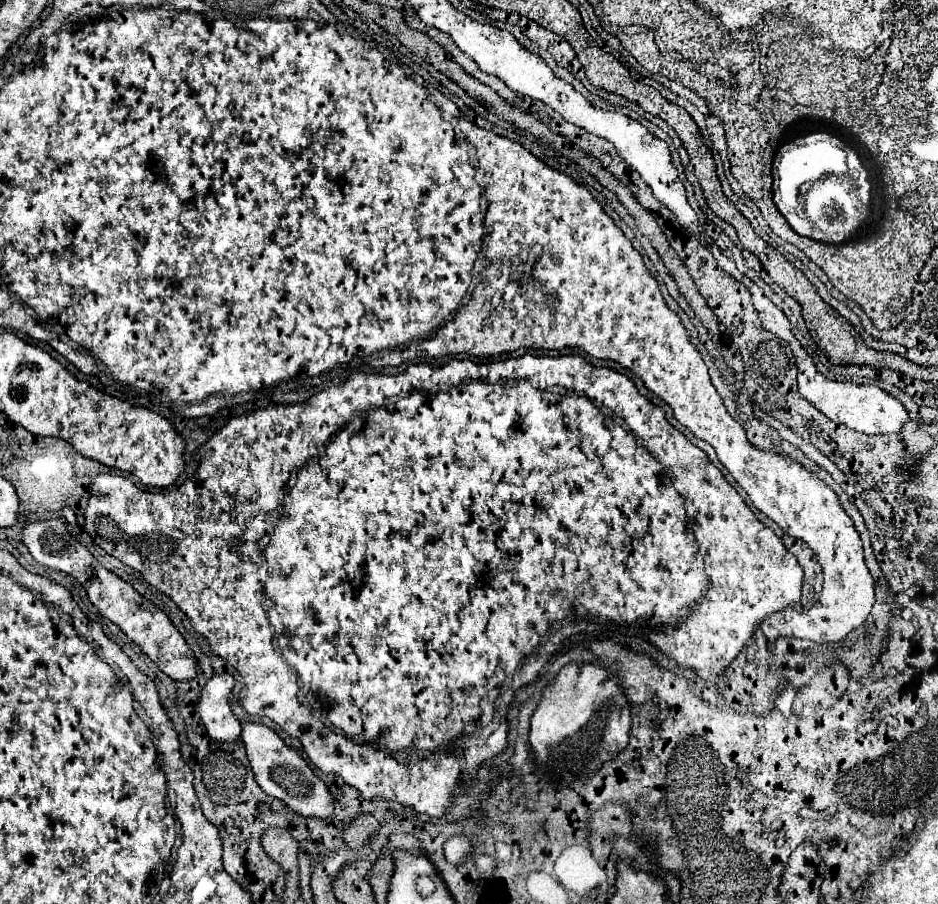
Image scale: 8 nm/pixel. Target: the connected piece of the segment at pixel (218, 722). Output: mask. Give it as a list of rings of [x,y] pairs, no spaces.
[[[214,674],[198,696],[198,714],[204,724],[206,734],[218,742],[238,740],[242,726],[232,714],[228,698],[234,688],[234,678],[230,674]]]

